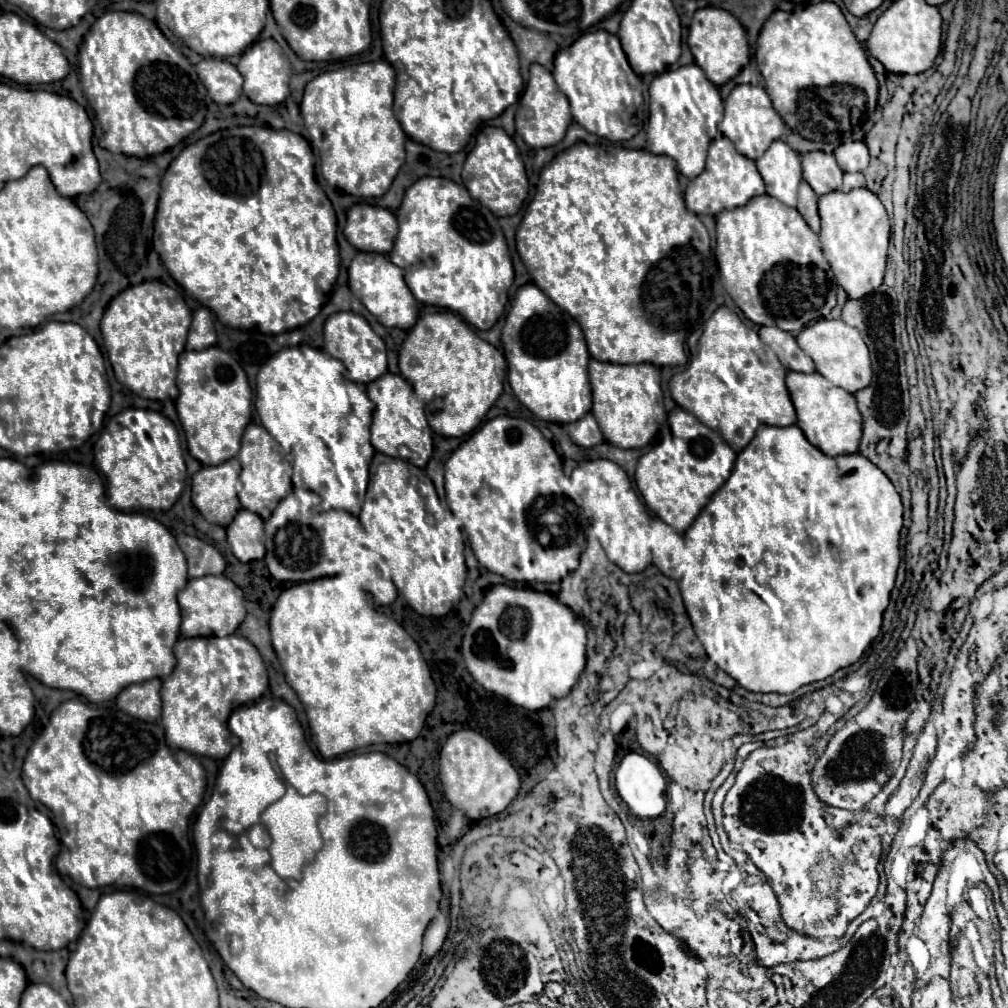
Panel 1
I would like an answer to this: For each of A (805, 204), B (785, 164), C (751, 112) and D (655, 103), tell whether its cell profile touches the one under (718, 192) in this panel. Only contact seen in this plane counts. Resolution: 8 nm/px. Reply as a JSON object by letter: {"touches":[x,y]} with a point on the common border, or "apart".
{"A":"apart","B":{"touches":[760,175]},"C":{"touches":[735,147]},"D":{"touches":[705,162]}}

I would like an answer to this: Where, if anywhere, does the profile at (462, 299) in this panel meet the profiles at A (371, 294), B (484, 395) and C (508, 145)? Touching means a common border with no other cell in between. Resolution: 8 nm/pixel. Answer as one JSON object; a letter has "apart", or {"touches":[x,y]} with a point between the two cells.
{"A":{"touches":[404,279]},"B":{"touches":[461,318]},"C":{"touches":[479,201]}}

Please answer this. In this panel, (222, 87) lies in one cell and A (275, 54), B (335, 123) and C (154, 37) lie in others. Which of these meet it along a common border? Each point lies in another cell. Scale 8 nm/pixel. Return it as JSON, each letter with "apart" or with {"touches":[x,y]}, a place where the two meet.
{"A":{"touches":[242,78]},"B":"apart","C":{"touches":[201,81]}}

